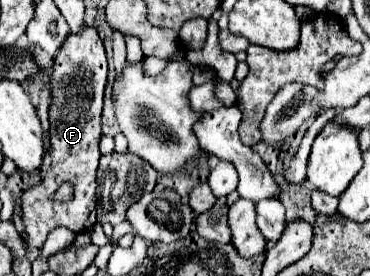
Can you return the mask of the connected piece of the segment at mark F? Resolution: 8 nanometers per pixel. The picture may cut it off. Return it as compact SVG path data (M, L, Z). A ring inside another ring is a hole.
M82 25L80 31L70 33L58 49L50 75L50 155L52 165L46 177L22 191L22 221L28 235L26 247L38 249L46 235L54 227L68 227L74 233L90 231L96 225L96 169L100 161L100 115L106 85L106 53L98 31L90 25ZM62 181L74 185L74 199L68 203L52 203L50 195Z

